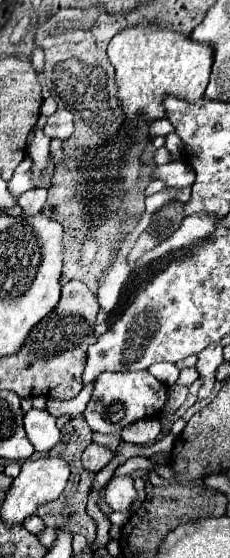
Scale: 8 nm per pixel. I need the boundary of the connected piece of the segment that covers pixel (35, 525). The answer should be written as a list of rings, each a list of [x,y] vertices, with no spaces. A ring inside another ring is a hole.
[[[32,514],[32,516],[28,516],[24,522],[22,522],[22,526],[28,530],[28,532],[32,532],[32,534],[40,534],[46,526],[44,526],[44,522],[36,516],[36,514]]]

